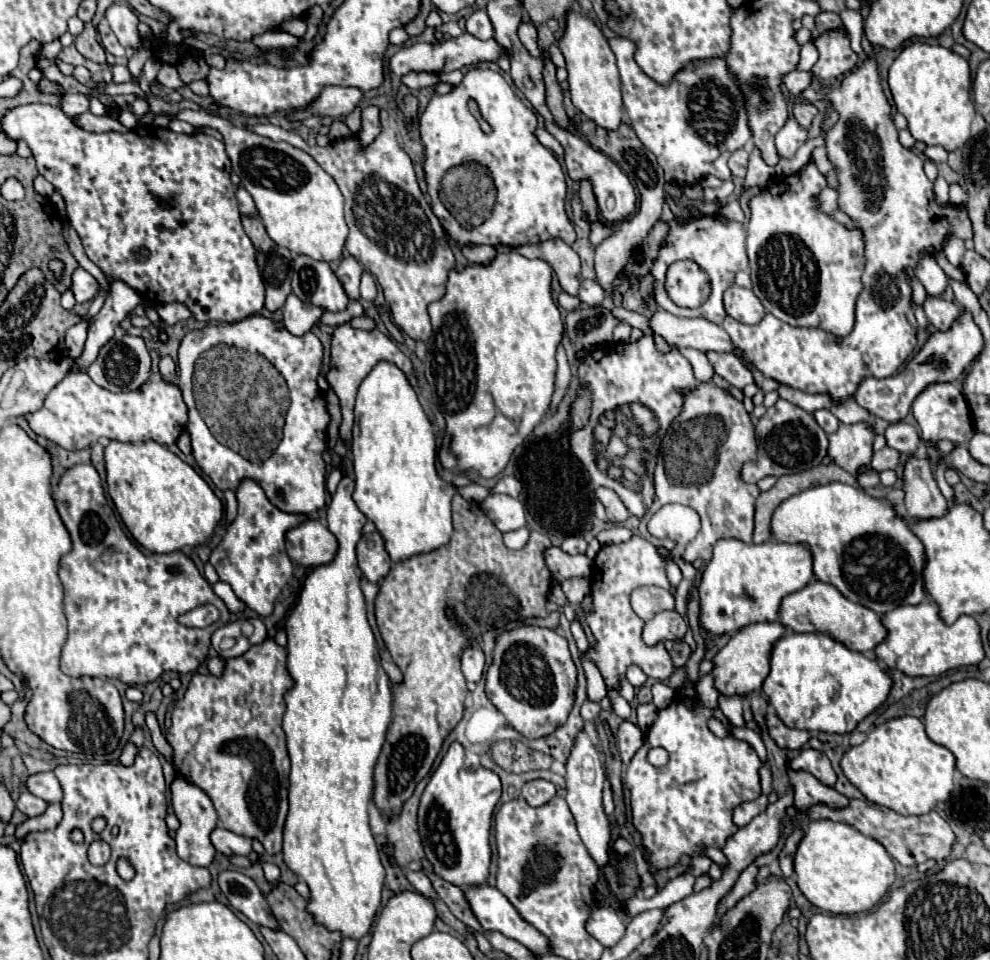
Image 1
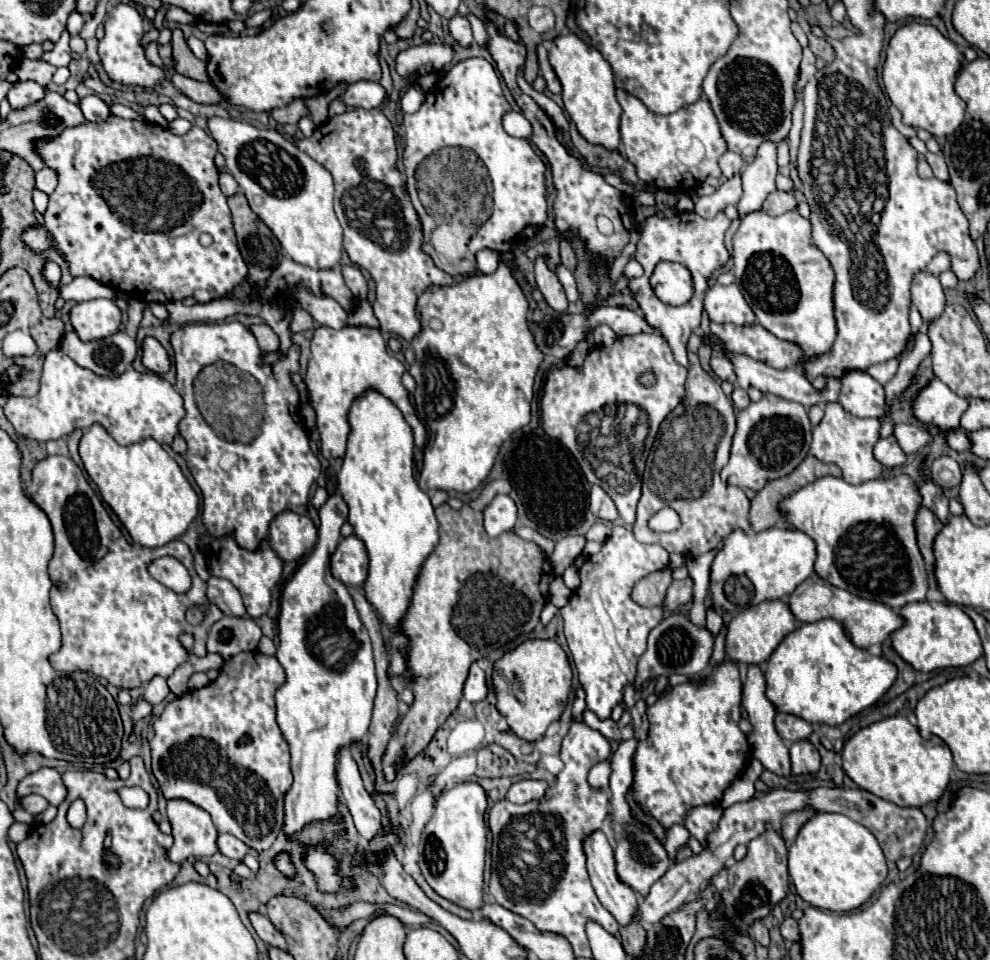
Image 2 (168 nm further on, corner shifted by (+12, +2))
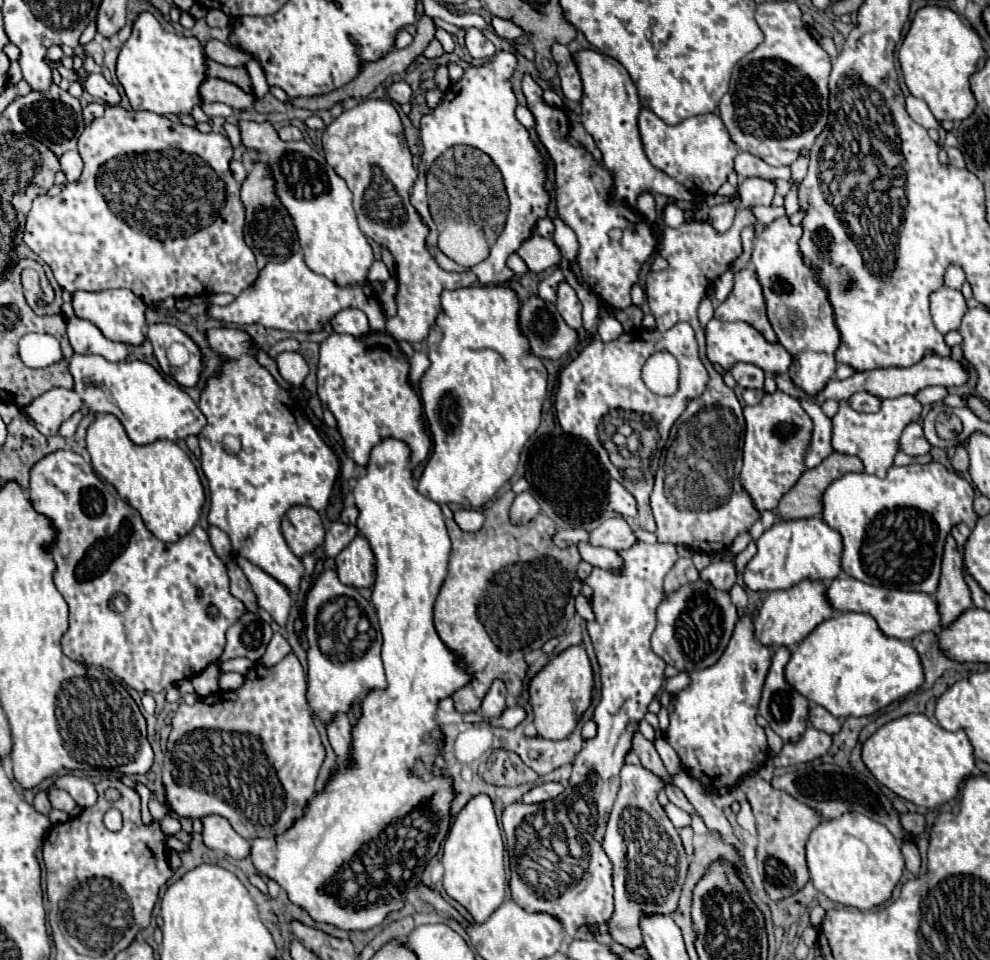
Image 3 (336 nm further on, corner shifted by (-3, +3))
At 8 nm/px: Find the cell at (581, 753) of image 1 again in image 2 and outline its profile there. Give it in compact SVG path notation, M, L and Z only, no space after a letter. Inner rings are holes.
M594 830L592 834L588 834L582 842L582 850L586 854L586 866L588 866L588 874L592 880L592 886L596 890L598 900L602 902L602 906L618 920L618 924L628 924L632 914L638 912L638 904L642 902L642 896L636 894L630 886L626 886L616 872L616 860L614 860L614 850L606 838L606 834L602 830Z

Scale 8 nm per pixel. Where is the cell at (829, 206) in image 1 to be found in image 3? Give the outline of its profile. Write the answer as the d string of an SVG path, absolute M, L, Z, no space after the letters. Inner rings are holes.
M755 207L753 209L753 213L759 217L759 221L761 223L771 223L771 221L775 221L777 217L783 217L785 215L785 209L783 207Z

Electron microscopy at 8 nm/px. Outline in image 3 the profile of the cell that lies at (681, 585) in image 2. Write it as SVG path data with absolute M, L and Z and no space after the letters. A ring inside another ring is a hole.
M725 559L725 561L717 561L711 563L709 567L705 567L701 571L701 579L709 581L711 585L715 585L717 589L731 589L735 579L737 579L737 571L735 571L735 561L733 559Z

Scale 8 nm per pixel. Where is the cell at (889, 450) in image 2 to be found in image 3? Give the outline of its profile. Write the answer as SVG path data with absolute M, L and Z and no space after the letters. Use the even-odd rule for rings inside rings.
M919 423L907 425L907 429L901 435L901 451L907 455L925 455L929 453L931 445L923 435L923 429Z

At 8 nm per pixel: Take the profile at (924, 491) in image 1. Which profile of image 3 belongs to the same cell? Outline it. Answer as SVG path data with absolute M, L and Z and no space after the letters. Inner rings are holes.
M951 535L947 537L947 543L945 543L941 581L939 581L935 597L939 601L939 613L941 613L943 627L949 627L961 613L973 607L971 591L963 577L963 559Z

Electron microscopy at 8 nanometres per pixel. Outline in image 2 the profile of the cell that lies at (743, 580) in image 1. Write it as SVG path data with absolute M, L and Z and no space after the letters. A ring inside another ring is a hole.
M774 526L752 536L744 534L742 530L734 530L730 532L728 538L724 538L710 568L708 592L712 598L712 606L716 610L726 610L730 614L736 614L736 606L730 604L724 596L724 582L734 574L744 574L754 584L756 594L752 606L768 600L784 600L792 594L792 590L798 584L802 584L810 574L814 574L814 558L816 558L814 542L804 532L788 530L784 526Z

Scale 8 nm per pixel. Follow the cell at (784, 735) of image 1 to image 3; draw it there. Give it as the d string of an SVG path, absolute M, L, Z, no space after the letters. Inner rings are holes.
M811 703L811 707L809 707L809 721L815 729L825 731L829 735L839 733L839 729L841 729L841 721L837 717L833 717L825 707L815 705L815 703Z

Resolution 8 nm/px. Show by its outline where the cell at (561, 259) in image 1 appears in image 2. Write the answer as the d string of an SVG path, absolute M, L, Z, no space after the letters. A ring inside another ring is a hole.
M538 256L536 262L536 284L540 288L540 292L544 294L546 302L558 310L558 312L564 312L568 308L568 300L566 300L566 294L564 294L564 288L556 276L556 272L548 266L548 258L544 256Z

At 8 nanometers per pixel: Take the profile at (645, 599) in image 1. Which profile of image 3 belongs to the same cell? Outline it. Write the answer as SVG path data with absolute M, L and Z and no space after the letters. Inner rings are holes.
M679 557L665 577L665 591L669 593L671 589L679 589L679 585L685 585L687 581L697 581L697 579L699 579L699 571L695 569L693 561L689 557Z

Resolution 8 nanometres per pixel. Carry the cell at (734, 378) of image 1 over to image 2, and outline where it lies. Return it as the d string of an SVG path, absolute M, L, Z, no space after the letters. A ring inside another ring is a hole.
M712 354L712 372L720 378L720 380L728 380L732 384L736 384L736 374L732 370L732 364L726 358L720 358L720 354Z

